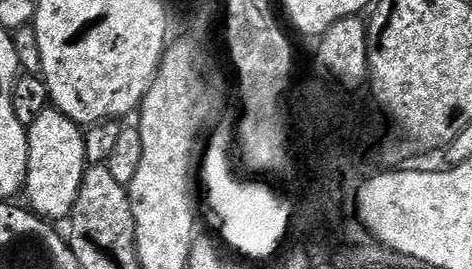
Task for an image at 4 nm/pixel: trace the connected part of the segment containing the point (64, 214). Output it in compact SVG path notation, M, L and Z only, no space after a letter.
M49 108L42 112L42 116L38 116L38 120L34 120L32 126L27 127L28 131L28 158L27 158L27 180L25 182L24 196L27 196L27 205L31 208L33 213L39 214L39 216L47 221L59 222L58 220L64 218L67 219L72 212L73 202L77 199L78 188L81 187L82 176L87 170L88 163L86 161L86 144L85 144L85 131L74 120L70 120L61 110L55 108Z

